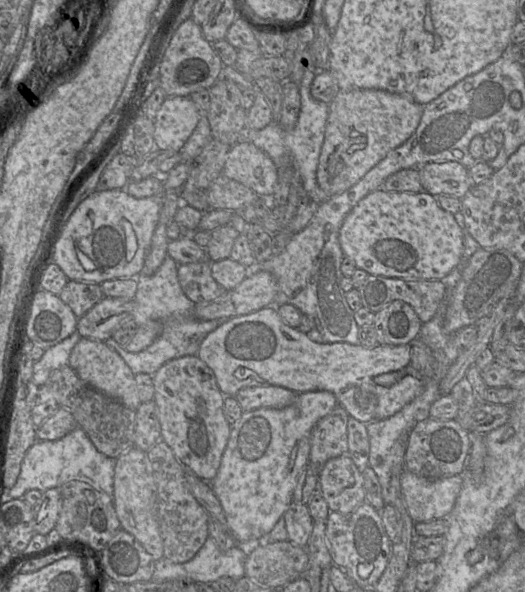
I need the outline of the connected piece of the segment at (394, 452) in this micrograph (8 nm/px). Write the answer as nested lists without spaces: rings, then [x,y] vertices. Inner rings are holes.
[[[427,377],[422,392],[413,401],[390,417],[366,424],[370,444],[369,466],[379,479],[385,504],[392,505],[400,494],[400,477],[405,468],[405,452],[409,434],[417,422],[429,417],[431,404],[441,396],[439,382],[437,378]]]

